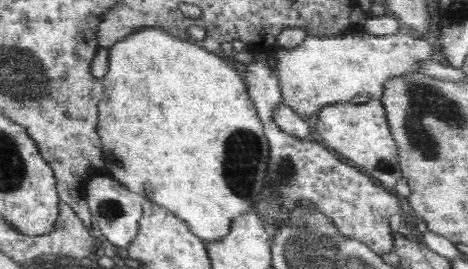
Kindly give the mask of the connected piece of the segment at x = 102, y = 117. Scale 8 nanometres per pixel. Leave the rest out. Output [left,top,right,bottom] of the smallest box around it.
[97,28,269,243]

